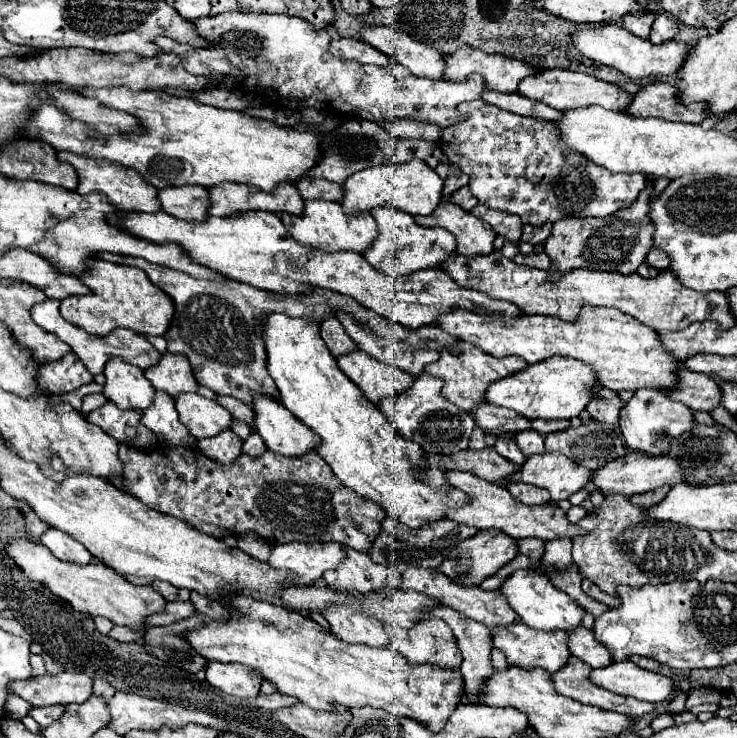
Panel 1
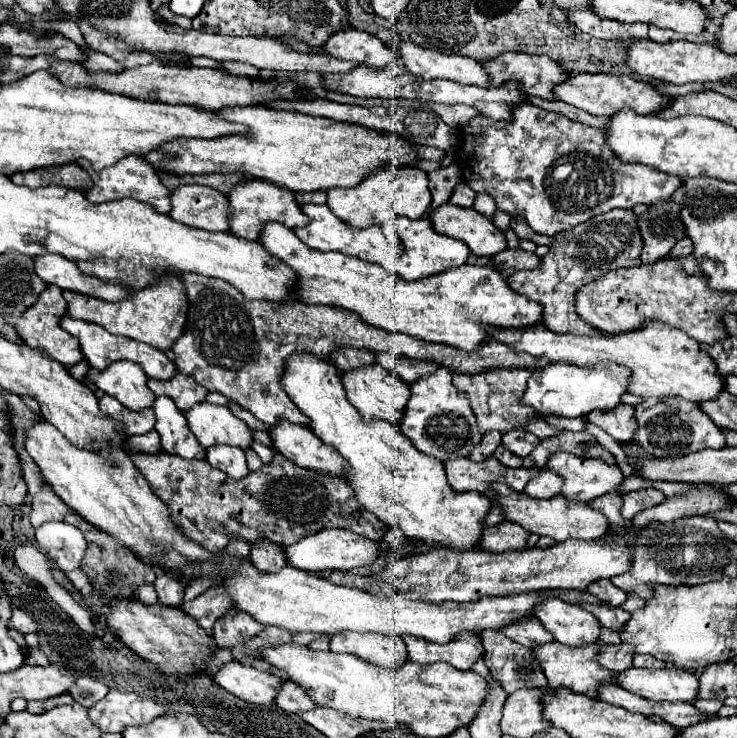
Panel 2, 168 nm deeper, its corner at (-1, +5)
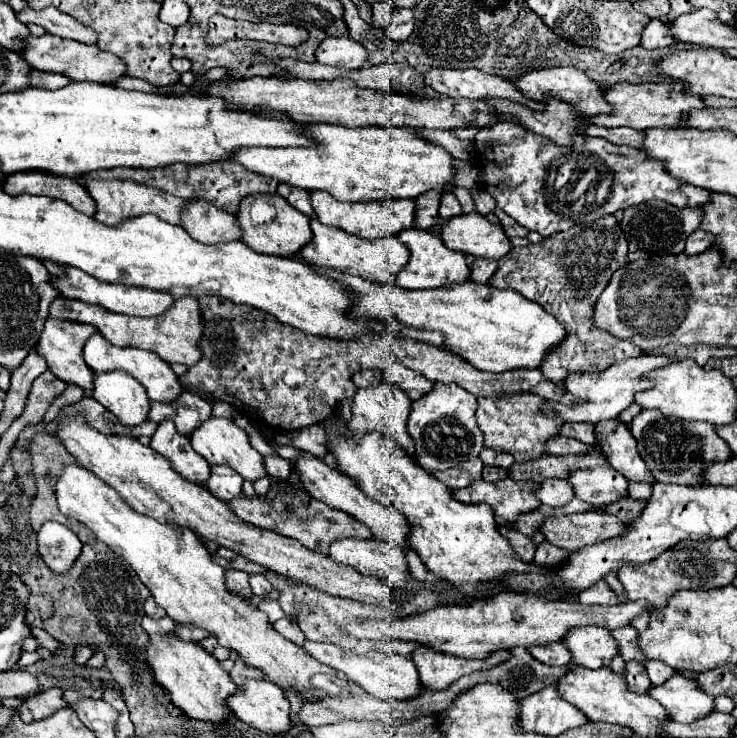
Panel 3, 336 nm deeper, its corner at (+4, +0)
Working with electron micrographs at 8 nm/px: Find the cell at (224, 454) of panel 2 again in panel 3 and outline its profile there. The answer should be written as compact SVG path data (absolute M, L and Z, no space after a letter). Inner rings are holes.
M212 465L210 467L210 479L206 487L212 491L218 499L234 499L242 493L242 475L238 475L228 465Z

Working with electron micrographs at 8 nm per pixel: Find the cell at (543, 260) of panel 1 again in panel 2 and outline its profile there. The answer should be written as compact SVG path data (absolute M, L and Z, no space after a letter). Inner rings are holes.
M503 250L499 254L495 254L491 258L493 262L493 268L497 270L507 270L507 268L515 268L515 270L521 270L521 268L535 268L539 264L539 258L535 254L529 254L525 250Z

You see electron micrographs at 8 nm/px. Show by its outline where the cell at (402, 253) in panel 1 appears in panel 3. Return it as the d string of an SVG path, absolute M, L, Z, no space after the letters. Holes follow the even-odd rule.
M418 227L404 229L404 231L398 233L398 237L410 249L410 261L398 273L398 281L396 283L400 287L404 287L404 289L436 289L436 287L444 287L444 285L452 285L452 283L468 279L470 269L466 265L464 253L448 249L442 243L440 237L432 235L430 231L418 229Z

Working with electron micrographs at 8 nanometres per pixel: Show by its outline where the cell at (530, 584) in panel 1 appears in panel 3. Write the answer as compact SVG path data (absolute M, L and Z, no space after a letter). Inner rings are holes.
M572 627L562 643L572 653L574 663L590 669L610 665L610 659L618 653L614 637L604 627Z

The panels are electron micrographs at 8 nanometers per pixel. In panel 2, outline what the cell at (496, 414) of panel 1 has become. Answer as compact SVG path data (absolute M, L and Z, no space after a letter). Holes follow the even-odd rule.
M539 418L539 420L533 420L533 422L529 422L529 426L527 426L527 430L531 432L531 434L535 434L539 440L543 440L543 438L549 438L549 436L555 436L559 430L557 428L553 428L553 426L549 426L543 418Z

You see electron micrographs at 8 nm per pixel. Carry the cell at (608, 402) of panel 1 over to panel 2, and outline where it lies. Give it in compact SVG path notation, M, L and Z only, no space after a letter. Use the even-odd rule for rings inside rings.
M619 404L615 410L609 410L609 412L595 410L595 412L587 414L587 420L591 424L603 428L619 444L631 444L635 438L633 406L629 406L629 404Z

